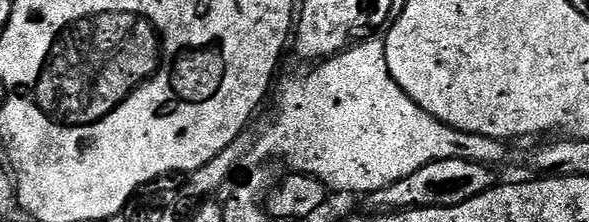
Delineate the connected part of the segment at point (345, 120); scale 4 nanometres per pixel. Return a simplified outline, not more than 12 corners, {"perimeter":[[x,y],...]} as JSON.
{"perimeter":[[365,38],[276,89],[251,156],[337,192],[510,145],[448,128]]}

